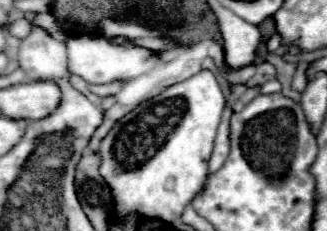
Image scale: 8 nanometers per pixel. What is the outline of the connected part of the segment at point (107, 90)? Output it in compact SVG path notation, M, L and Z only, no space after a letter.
M111 82L111 84L103 84L103 86L89 86L91 92L95 92L97 96L111 96L115 92L119 92L119 88L123 86L123 82Z

